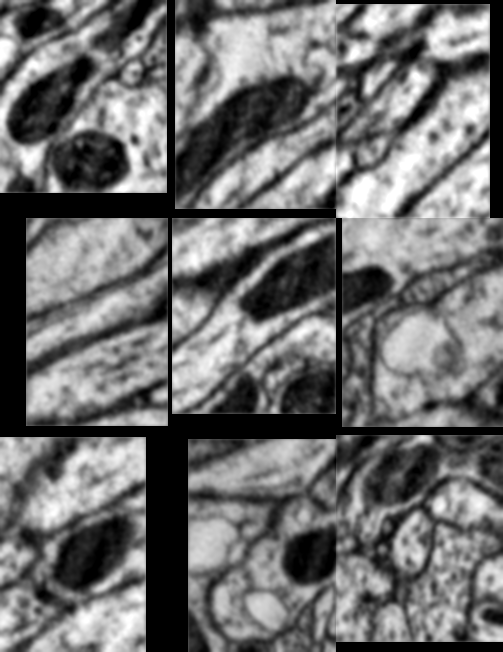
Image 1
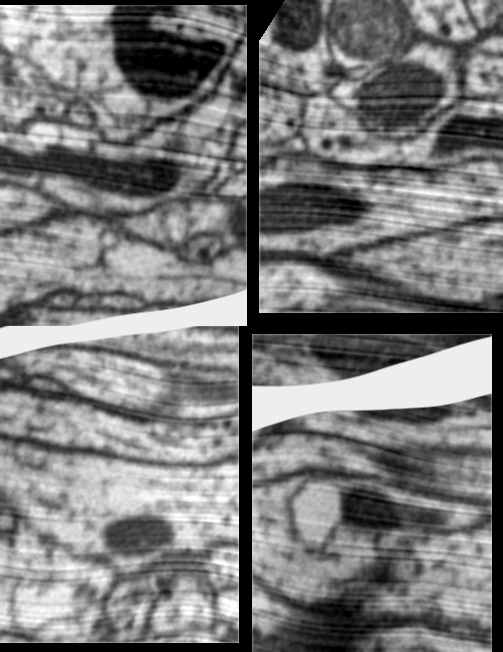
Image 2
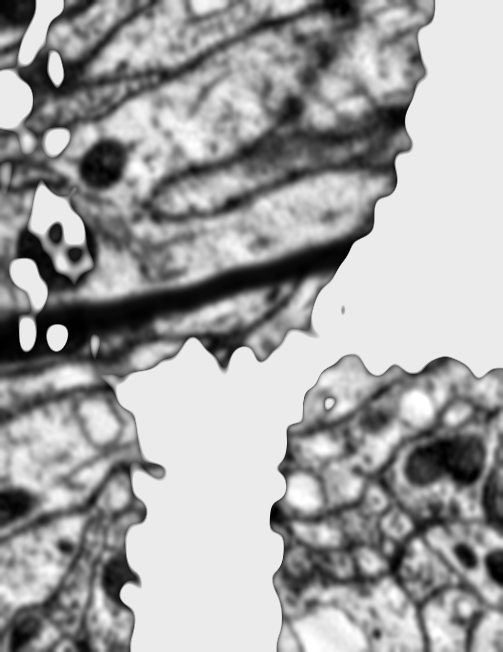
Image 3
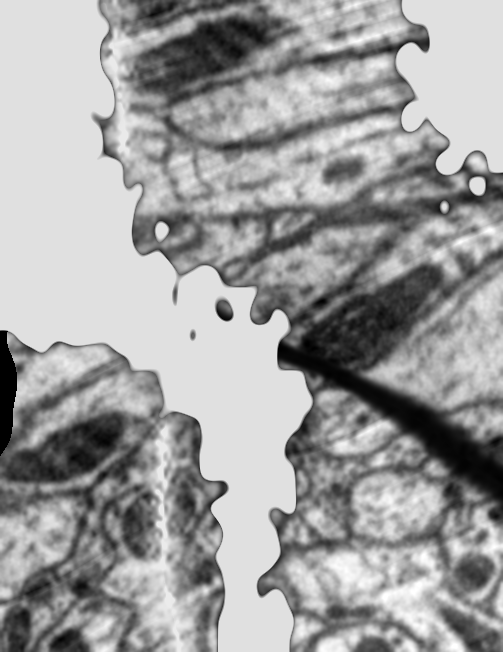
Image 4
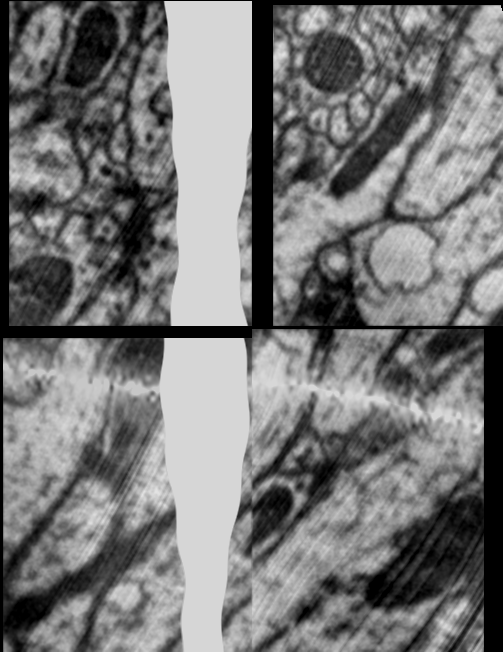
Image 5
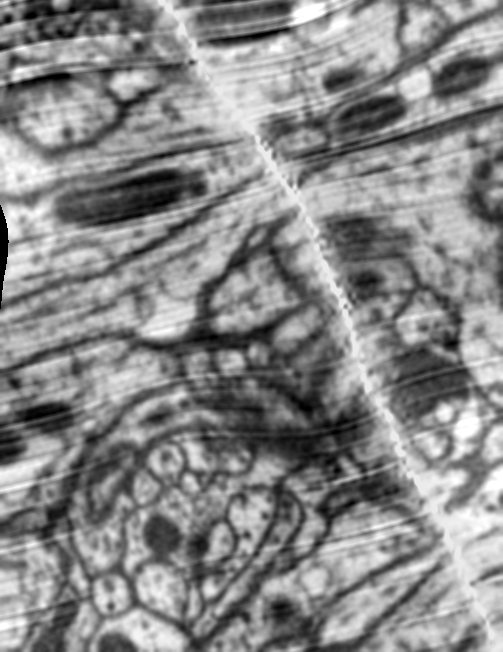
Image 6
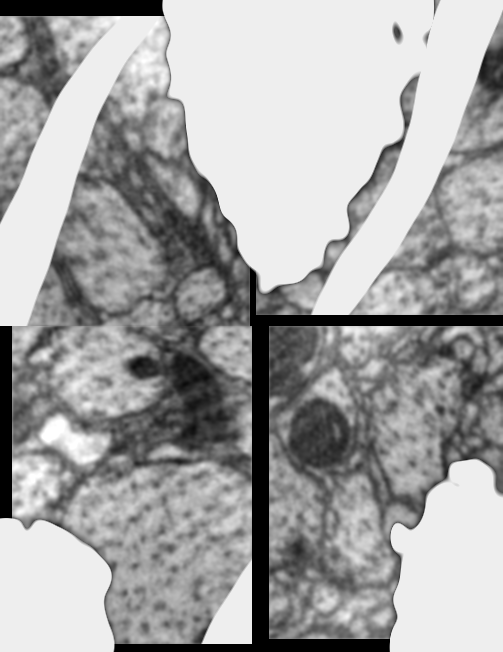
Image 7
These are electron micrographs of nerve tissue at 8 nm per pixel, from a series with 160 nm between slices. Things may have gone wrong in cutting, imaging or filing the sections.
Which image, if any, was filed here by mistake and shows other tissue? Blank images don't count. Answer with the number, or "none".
7

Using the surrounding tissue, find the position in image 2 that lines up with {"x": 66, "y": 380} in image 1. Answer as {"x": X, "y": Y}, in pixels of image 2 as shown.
{"x": 217, "y": 393}

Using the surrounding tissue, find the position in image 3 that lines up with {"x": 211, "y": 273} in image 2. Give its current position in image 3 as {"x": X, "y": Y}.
{"x": 95, "y": 446}

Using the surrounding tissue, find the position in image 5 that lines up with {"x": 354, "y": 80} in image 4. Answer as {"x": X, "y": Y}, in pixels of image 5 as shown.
{"x": 303, "y": 577}

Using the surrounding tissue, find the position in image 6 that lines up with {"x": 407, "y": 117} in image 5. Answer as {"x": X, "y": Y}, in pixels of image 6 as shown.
{"x": 92, "y": 449}

